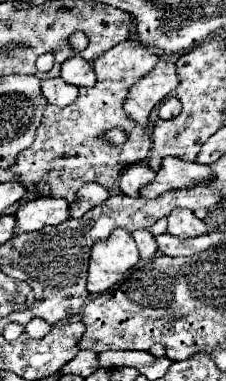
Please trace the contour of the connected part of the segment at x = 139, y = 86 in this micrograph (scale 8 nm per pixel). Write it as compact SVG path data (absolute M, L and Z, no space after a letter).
M159 60L155 70L145 76L145 80L139 80L131 90L123 104L123 110L131 120L135 120L139 126L147 126L149 112L159 104L163 98L167 98L175 88L179 80L175 76L175 64Z

